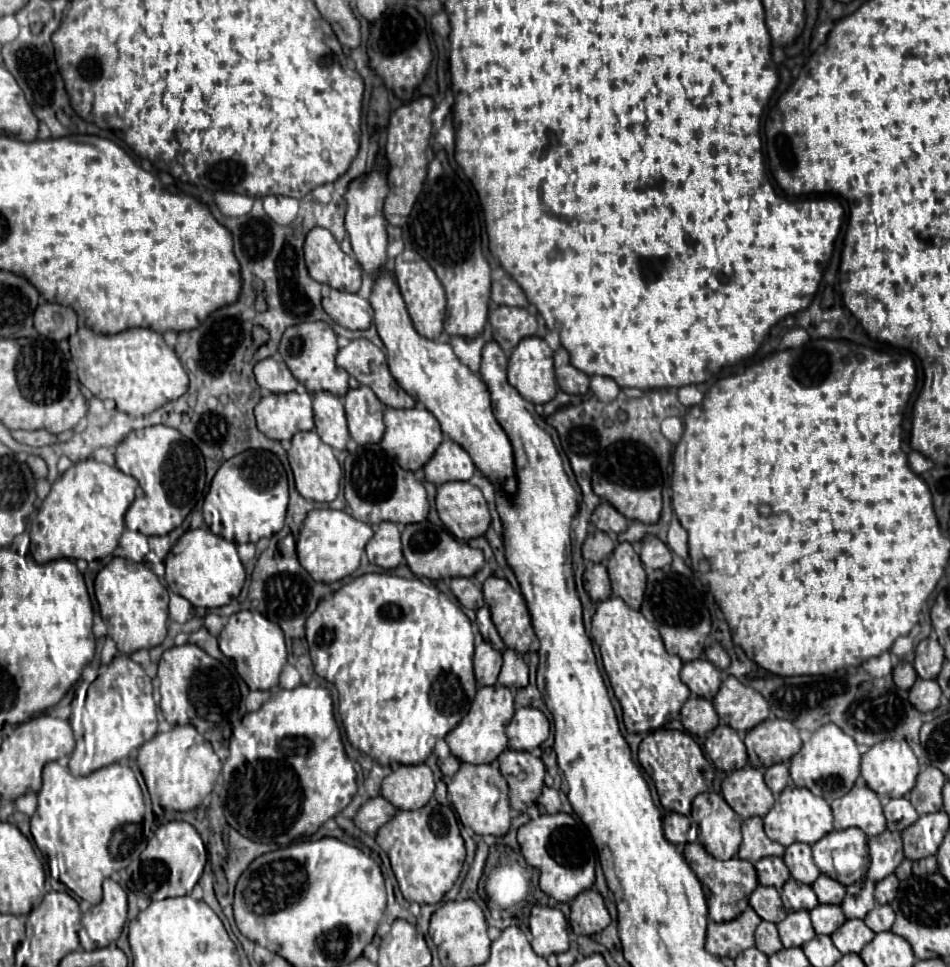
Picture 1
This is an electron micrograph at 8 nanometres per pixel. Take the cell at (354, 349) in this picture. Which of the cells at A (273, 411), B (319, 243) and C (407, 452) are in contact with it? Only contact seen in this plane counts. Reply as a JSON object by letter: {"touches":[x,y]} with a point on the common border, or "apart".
{"A":"apart","B":"apart","C":{"touches":[401,408]}}

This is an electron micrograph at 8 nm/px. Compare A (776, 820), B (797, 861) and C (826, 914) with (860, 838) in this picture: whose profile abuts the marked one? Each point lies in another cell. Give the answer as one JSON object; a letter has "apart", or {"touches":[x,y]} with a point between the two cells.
{"A":{"touches":[822,837]},"B":{"touches":[814,861]},"C":"apart"}

